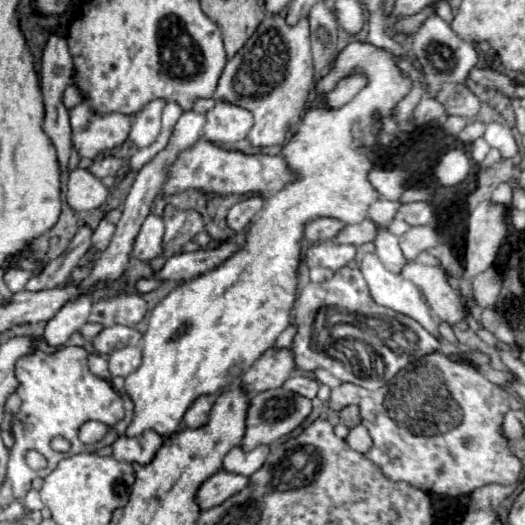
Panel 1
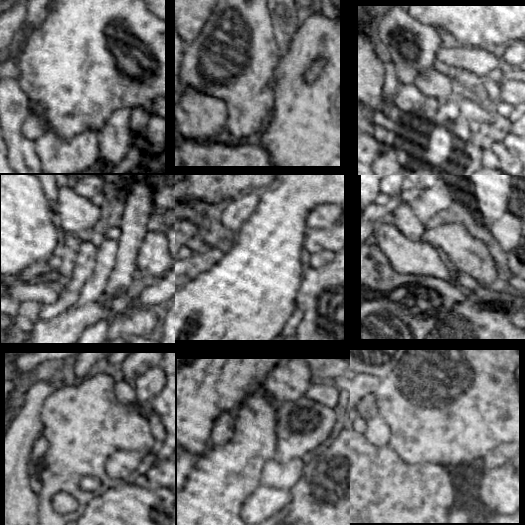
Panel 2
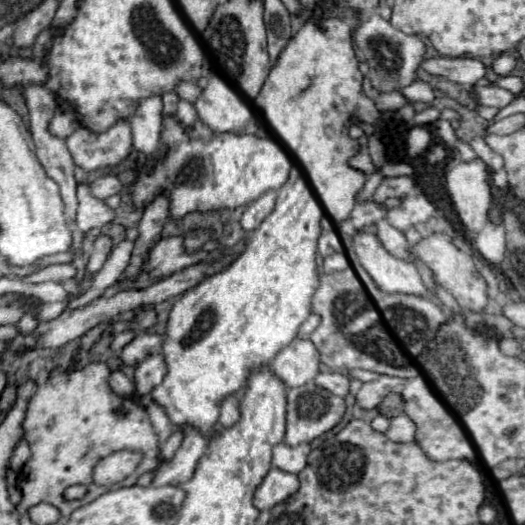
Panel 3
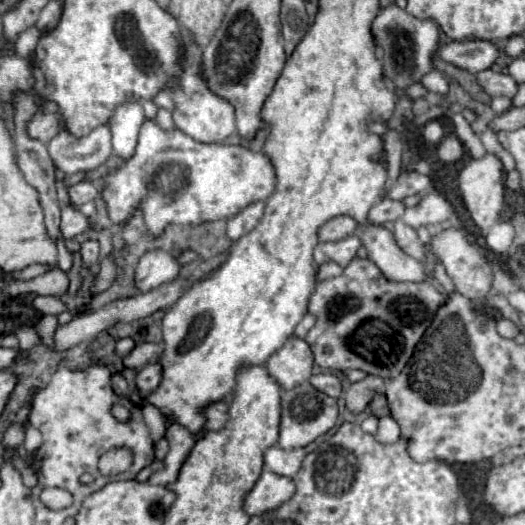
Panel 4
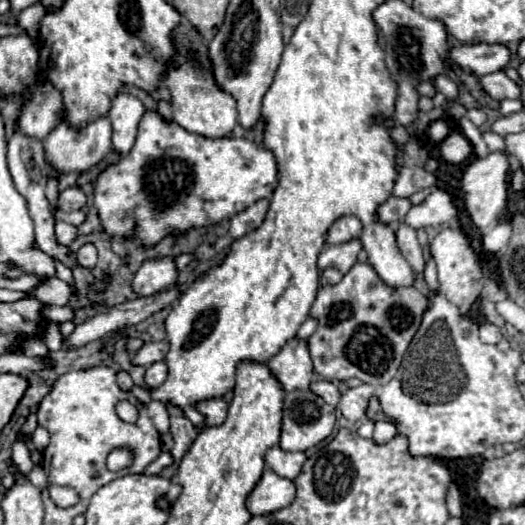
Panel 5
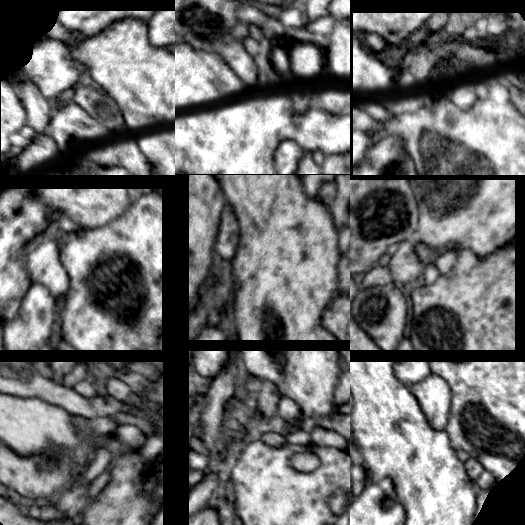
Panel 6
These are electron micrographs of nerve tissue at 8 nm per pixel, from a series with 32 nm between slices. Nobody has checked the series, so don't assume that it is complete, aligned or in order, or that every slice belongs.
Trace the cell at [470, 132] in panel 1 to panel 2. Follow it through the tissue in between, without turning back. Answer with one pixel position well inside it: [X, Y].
[448, 113]

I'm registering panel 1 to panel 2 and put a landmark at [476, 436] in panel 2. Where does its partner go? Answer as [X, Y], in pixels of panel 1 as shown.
[464, 472]

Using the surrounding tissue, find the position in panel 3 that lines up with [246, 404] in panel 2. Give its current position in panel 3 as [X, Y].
[254, 388]

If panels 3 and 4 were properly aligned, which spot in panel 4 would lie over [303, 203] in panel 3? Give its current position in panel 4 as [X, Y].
[295, 214]

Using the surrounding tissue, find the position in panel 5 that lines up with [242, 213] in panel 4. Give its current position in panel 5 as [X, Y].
[247, 210]

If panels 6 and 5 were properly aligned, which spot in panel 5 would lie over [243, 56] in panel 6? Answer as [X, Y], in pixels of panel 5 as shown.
[412, 102]

